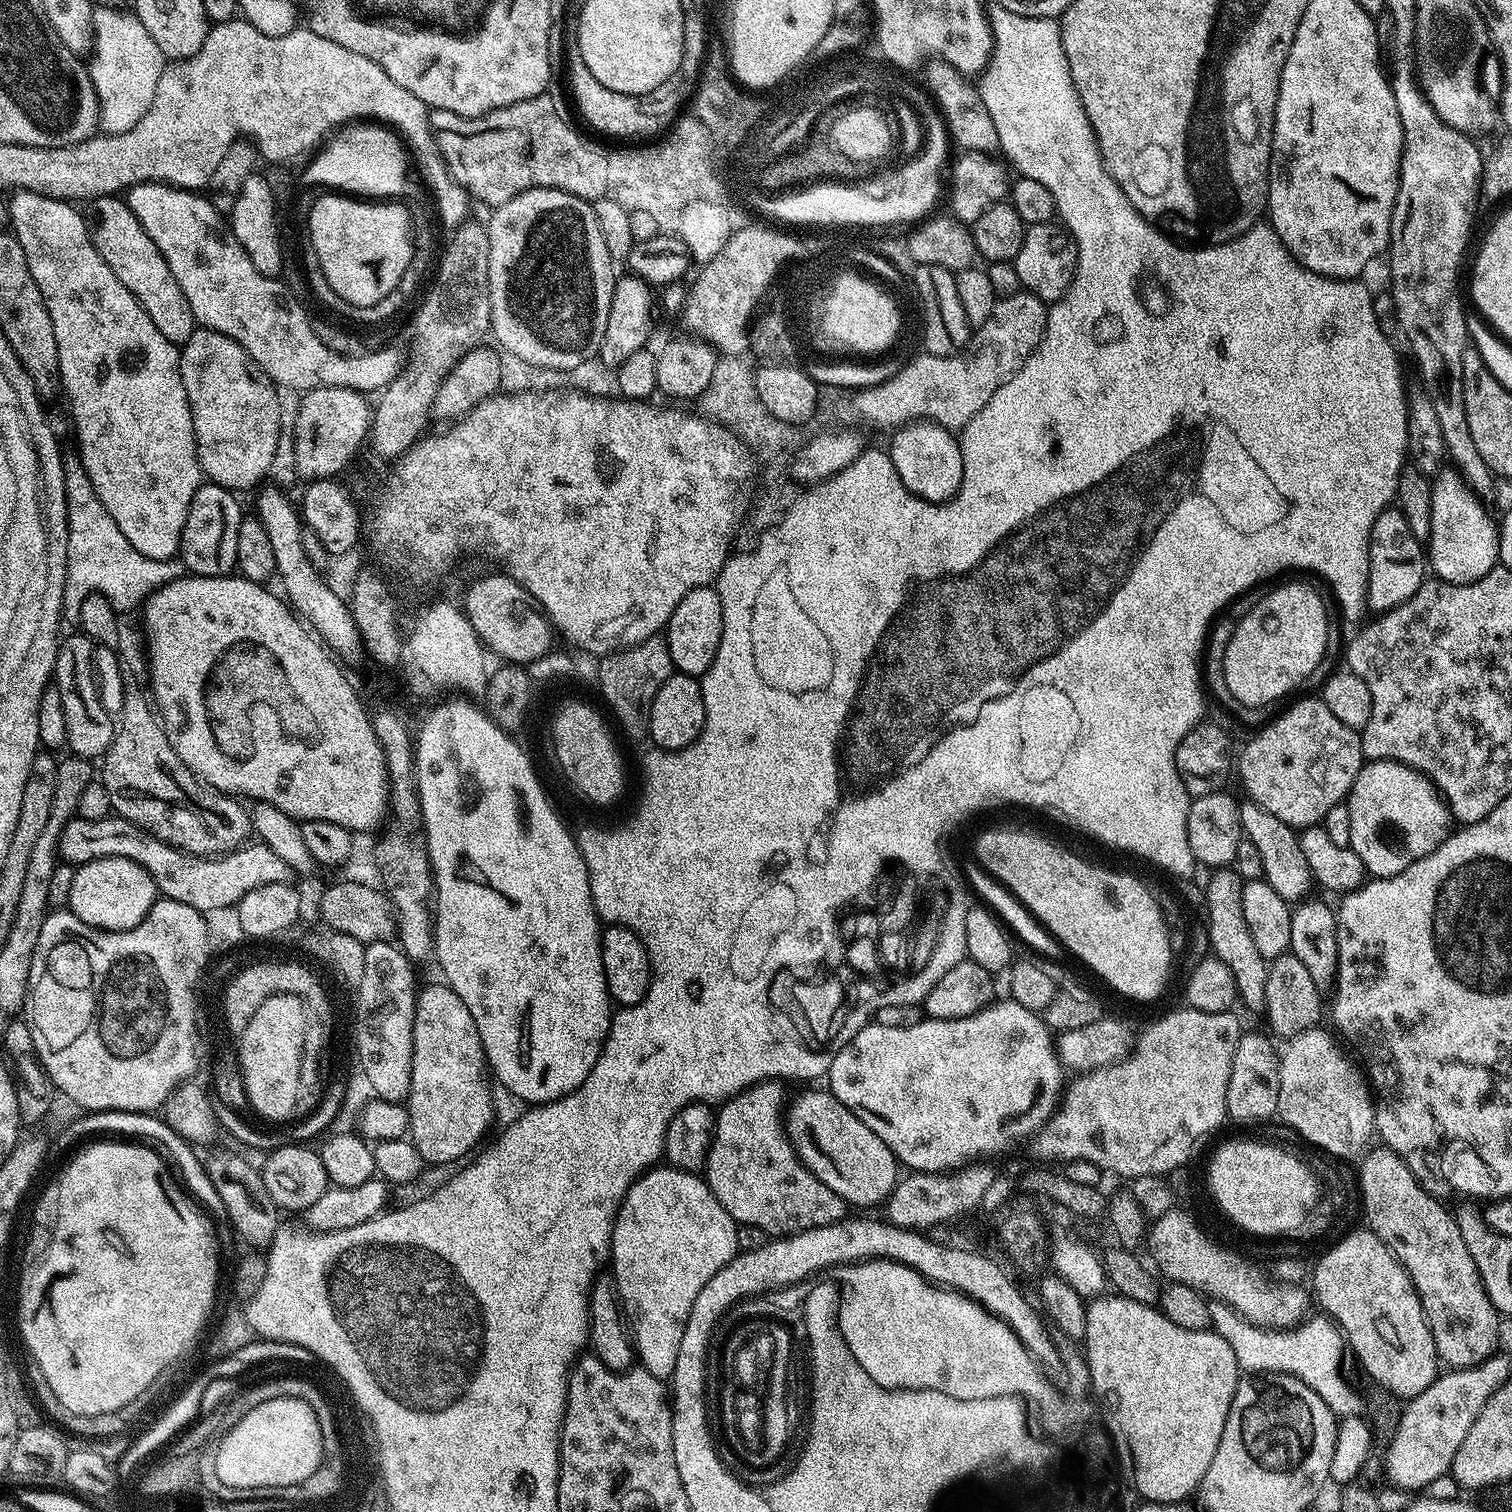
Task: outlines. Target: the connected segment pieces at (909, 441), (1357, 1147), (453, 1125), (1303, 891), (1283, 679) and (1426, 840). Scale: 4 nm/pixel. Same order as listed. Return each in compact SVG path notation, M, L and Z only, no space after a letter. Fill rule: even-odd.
M909 422L902 428L891 433L892 448L887 449L888 456L894 462L894 470L898 470L898 478L906 486L908 492L913 492L921 500L929 500L931 504L946 504L955 496L964 477L964 459L960 449L960 441L949 429L931 422Z
M1317 1026L1300 1032L1287 1043L1288 1048L1283 1049L1279 1070L1277 1117L1282 1118L1296 1133L1318 1146L1318 1150L1329 1157L1359 1157L1369 1147L1368 1140L1375 1135L1376 1107L1372 1090L1365 1073L1346 1056L1334 1040L1335 1035L1322 1029L1323 1027Z
M447 983L432 984L429 988L420 988L416 998L416 1013L412 1023L412 1081L410 1090L406 1097L406 1107L408 1109L408 1131L410 1133L410 1142L418 1150L418 1154L424 1159L425 1165L438 1163L453 1163L455 1160L461 1160L467 1157L467 1152L479 1142L484 1131L492 1122L492 1096L488 1093L488 1084L484 1081L484 1072L486 1076L486 1061L484 1058L484 1047L478 1034L478 1026L474 1026L474 1018L470 1018L470 1010L454 994L454 990L449 988Z
M1249 800L1240 804L1240 827L1245 839L1253 842L1261 855L1263 879L1273 886L1284 900L1299 902L1305 899L1309 895L1308 887L1313 887L1314 881L1306 862L1306 854L1302 854L1297 829L1289 827L1280 818Z
M1284 584L1268 592L1244 617L1236 620L1236 629L1226 646L1224 677L1226 690L1236 699L1237 705L1263 709L1303 685L1314 673L1314 668L1325 660L1328 649L1329 605L1308 584Z
M1393 760L1365 763L1354 778L1346 803L1350 810L1350 847L1354 854L1358 854L1358 858L1362 858L1364 871L1372 878L1393 876L1406 870L1406 866L1418 862L1418 858L1426 858L1426 854L1433 852L1450 835L1448 805L1431 780L1427 780L1421 772L1415 772Z

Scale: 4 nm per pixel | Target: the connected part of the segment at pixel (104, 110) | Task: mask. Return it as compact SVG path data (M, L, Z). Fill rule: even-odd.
M93 7L90 52L91 48L90 75L96 91L96 101L100 103L98 128L101 133L117 136L130 130L130 126L138 126L138 118L142 118L142 114L150 110L150 102L154 102L154 94L158 90L158 78L162 78L166 61L162 50L158 50L154 38L150 38L146 26L142 26L142 22L132 10L123 12L120 8Z

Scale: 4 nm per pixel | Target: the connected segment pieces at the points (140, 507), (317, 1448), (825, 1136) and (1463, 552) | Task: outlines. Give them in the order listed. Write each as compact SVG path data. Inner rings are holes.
M23 190L13 191L11 195L13 195L12 200L7 201L10 228L22 246L22 254L26 254L26 266L30 266L30 274L34 274L34 282L38 286L46 310L50 314L50 322L54 322L54 342L58 346L58 362L60 363L58 384L62 389L62 396L64 392L69 406L72 407L72 420L76 423L76 440L80 443L78 455L94 486L94 494L98 494L102 506L106 506L110 518L114 518L118 530L122 530L122 534L128 539L130 546L134 546L134 550L138 550L138 554L146 554L146 558L155 560L173 559L180 551L180 539L182 530L186 526L188 511L191 510L194 494L202 483L202 473L196 453L194 422L190 414L190 402L186 398L186 386L182 386L180 348L172 344L170 338L165 338L162 330L158 330L158 326L154 326L154 321L150 318L150 314L146 314L146 310L142 310L138 298L134 298L134 294L130 294L130 290L126 290L126 286L122 286L122 282L118 282L114 270L110 270L110 266L106 266L106 262L102 262L102 254L98 254L88 233L85 217L81 213L79 216L72 209L75 207L69 201L46 198L42 194Z
M278 1397L272 1401L247 1409L245 1417L236 1420L233 1428L228 1428L224 1437L215 1445L214 1453L219 1457L219 1471L215 1479L230 1488L256 1486L290 1486L302 1483L314 1474L320 1461L324 1459L322 1434L319 1432L318 1418L314 1410L304 1401L294 1397Z
M823 1091L804 1092L790 1104L786 1126L800 1161L823 1184L830 1186L834 1194L842 1197L845 1205L857 1204L860 1208L872 1208L875 1204L883 1205L888 1195L896 1189L898 1179L896 1155L890 1150L890 1146L886 1146L886 1142L882 1142L882 1138L878 1138L878 1134L874 1134L874 1130L870 1130L870 1126L866 1126L866 1122L862 1122L849 1108L842 1106L842 1102L838 1102L838 1098L832 1095L831 1091Z
M1445 470L1432 480L1432 514L1426 541L1426 560L1435 579L1451 584L1478 582L1500 558L1500 534L1497 521L1491 520L1479 497L1473 495L1458 472Z

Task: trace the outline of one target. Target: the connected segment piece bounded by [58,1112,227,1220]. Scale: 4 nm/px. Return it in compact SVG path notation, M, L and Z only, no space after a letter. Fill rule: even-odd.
M88 1112L80 1116L82 1117L70 1121L59 1134L58 1144L60 1147L68 1148L86 1136L98 1134L100 1132L114 1132L116 1136L120 1136L123 1132L132 1132L132 1130L136 1132L136 1130L138 1130L138 1134L160 1138L162 1142L166 1142L166 1146L168 1146L168 1148L174 1152L174 1156L180 1160L179 1164L182 1164L186 1178L188 1178L188 1180L190 1180L190 1184L198 1190L203 1207L207 1211L216 1214L219 1220L227 1217L222 1198L220 1198L220 1194L218 1194L217 1190L213 1186L205 1165L202 1162L200 1164L197 1156L191 1149L193 1147L184 1140L182 1136L174 1132L173 1129L163 1121L163 1119L160 1119L159 1117L154 1118L155 1115L149 1113L137 1112Z

